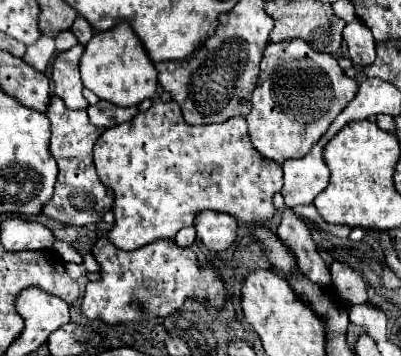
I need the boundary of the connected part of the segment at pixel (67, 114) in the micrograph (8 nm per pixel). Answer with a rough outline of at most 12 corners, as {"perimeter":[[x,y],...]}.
{"perimeter":[[57,95],[51,153],[59,165],[43,213],[63,225],[89,225],[111,211],[93,145],[105,129]]}

